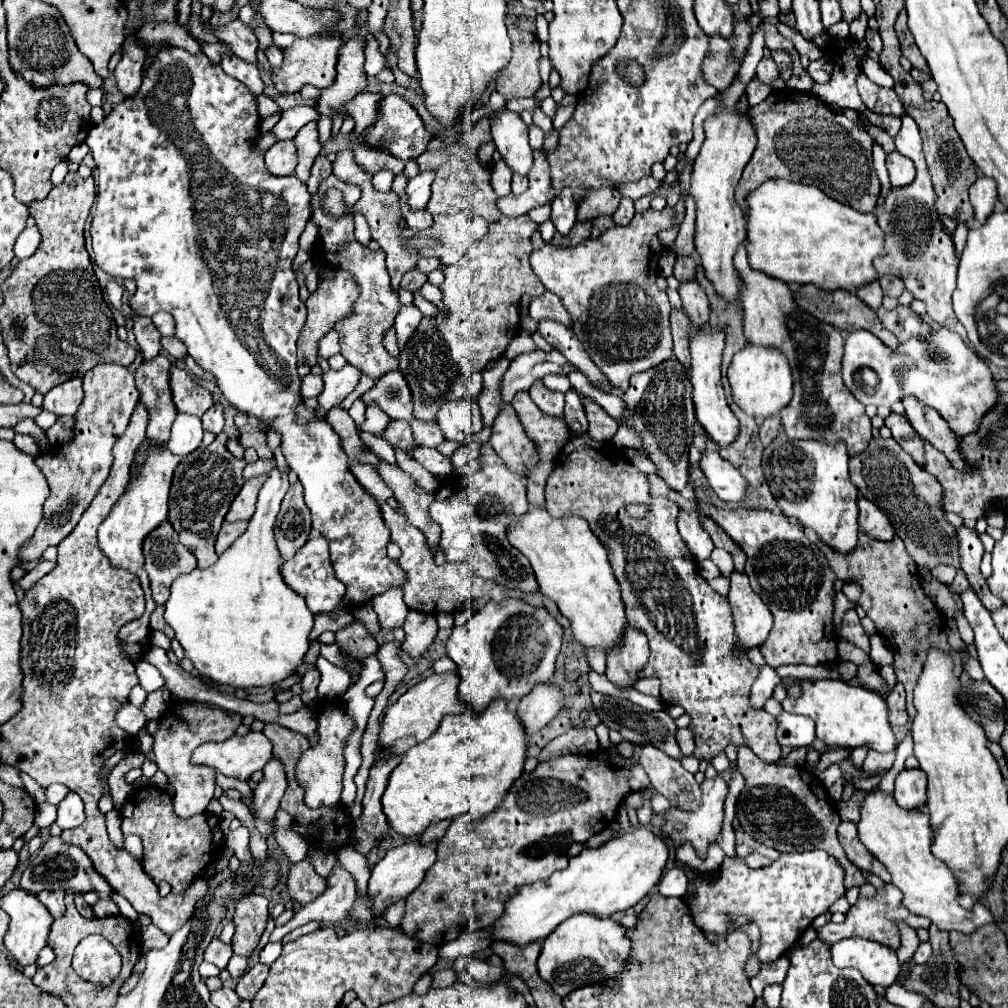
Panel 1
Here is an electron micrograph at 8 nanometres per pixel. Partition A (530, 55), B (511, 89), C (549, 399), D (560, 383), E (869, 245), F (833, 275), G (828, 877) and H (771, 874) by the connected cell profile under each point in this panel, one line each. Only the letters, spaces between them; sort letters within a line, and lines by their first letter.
A B
C
D
E F
G H

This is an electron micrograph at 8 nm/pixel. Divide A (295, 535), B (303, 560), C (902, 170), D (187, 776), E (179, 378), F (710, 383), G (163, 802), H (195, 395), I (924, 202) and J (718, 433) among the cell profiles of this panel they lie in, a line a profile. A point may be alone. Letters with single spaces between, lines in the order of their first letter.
A
B
C
D
E H
F J
G
I

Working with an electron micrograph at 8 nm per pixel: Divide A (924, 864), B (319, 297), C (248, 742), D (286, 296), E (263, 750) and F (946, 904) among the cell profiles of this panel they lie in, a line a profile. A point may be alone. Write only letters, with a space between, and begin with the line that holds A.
A F
B
C E
D

